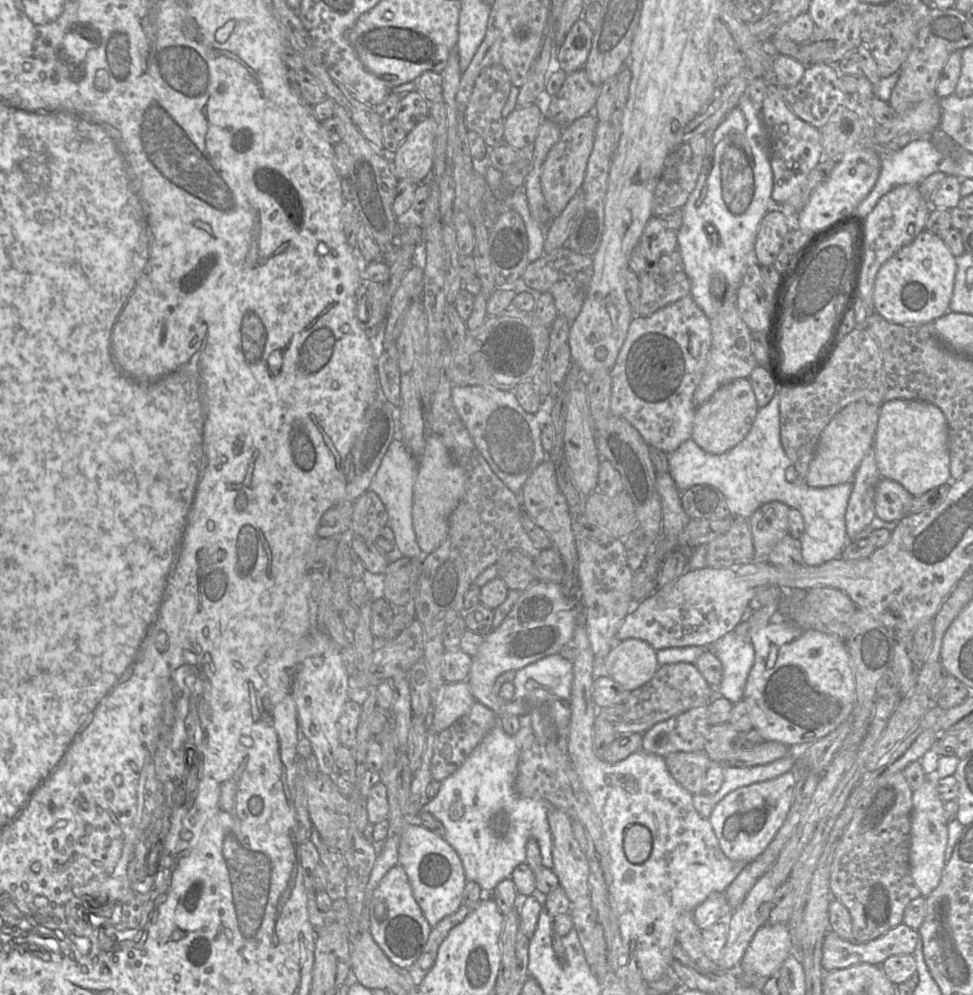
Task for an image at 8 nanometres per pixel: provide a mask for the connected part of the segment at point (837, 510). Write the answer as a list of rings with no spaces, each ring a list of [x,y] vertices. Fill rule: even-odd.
[[[779,390],[766,406],[759,408],[746,437],[729,451],[719,455],[710,454],[689,439],[674,452],[667,454],[667,459],[669,474],[681,492],[698,484],[711,485],[723,494],[730,514],[735,518],[748,519],[760,506],[772,501],[780,501],[792,509],[797,509],[804,519],[805,529],[799,541],[802,546],[803,563],[807,566],[818,566],[840,557],[848,543],[845,515],[852,492],[852,481],[835,486],[813,488],[806,484],[805,479],[799,479],[780,441]]]

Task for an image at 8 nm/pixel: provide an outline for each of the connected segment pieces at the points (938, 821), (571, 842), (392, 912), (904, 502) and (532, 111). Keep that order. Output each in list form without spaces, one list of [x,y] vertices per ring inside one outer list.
[[[928,776],[925,782],[913,792],[909,852],[911,876],[924,897],[928,896],[938,886],[942,876],[948,841],[948,822],[944,810],[944,801],[937,791],[936,777]]]
[[[549,809],[547,820],[552,836],[552,870],[558,877],[560,886],[564,889],[568,899],[573,904],[578,898],[590,894],[588,878],[590,867],[586,853],[583,852],[572,831],[572,819],[560,809]]]
[[[401,865],[392,867],[373,891],[371,906],[377,906],[379,902],[387,905],[387,917],[378,920],[375,915],[370,914],[369,932],[389,960],[398,968],[407,970],[419,957],[432,927],[416,902],[407,874]]]
[[[881,478],[875,492],[876,517],[885,522],[897,523],[908,514],[912,496],[899,483]]]
[[[535,104],[517,106],[504,119],[503,142],[515,150],[534,145],[544,117]]]

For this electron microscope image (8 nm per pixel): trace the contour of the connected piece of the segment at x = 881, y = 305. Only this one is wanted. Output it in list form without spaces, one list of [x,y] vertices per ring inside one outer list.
[[[923,230],[880,267],[874,281],[874,312],[899,325],[933,323],[949,311],[957,271],[955,258],[941,237]]]

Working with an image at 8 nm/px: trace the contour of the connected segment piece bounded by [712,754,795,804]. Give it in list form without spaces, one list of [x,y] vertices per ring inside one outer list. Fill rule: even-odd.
[[[793,754],[768,764],[760,764],[748,767],[724,765],[724,780],[720,789],[712,795],[717,804],[728,793],[735,789],[756,782],[776,778],[788,771],[794,770],[795,757]]]

